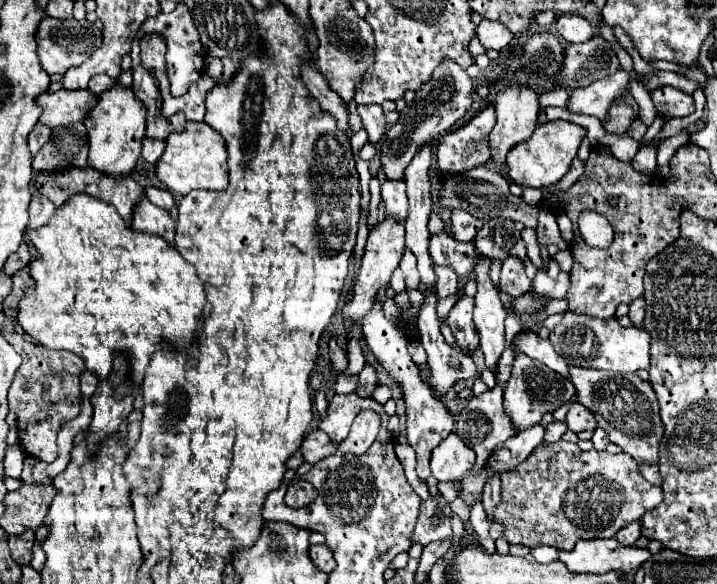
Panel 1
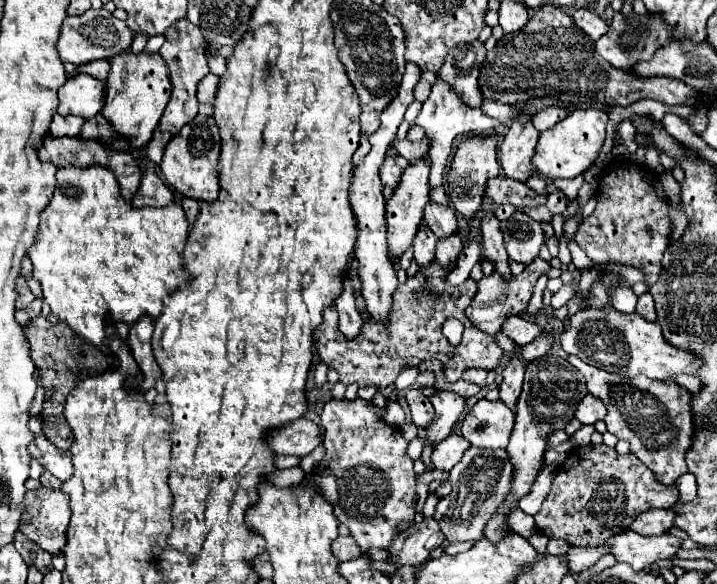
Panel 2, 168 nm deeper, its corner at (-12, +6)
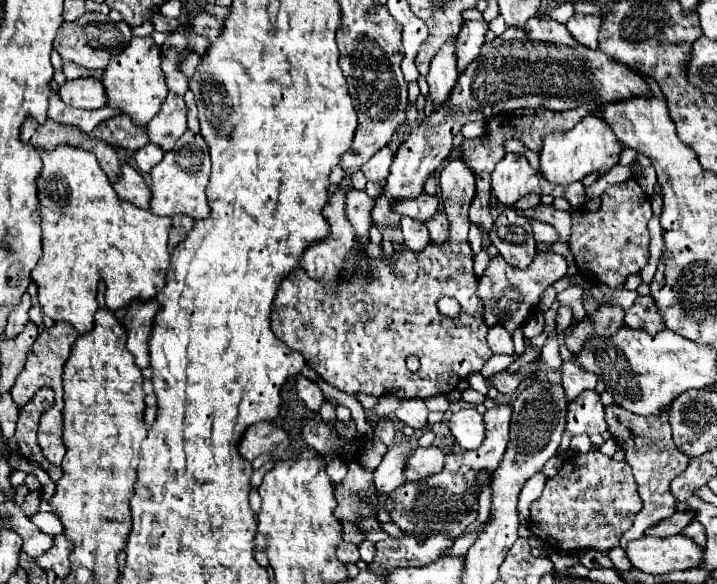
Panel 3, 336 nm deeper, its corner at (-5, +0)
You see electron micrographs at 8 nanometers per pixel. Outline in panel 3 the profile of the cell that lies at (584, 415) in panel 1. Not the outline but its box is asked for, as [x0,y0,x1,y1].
[567,390,607,434]

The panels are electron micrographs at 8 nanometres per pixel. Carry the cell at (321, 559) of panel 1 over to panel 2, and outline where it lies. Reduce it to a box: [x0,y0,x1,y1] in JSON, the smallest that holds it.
[332,536,356,562]

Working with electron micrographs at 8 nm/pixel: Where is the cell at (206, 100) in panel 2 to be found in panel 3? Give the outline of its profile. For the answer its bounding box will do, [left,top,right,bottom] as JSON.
[185,90,199,134]

